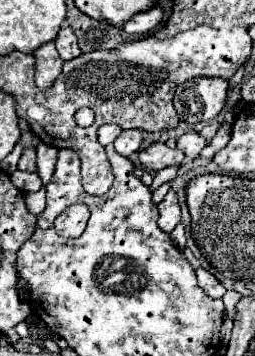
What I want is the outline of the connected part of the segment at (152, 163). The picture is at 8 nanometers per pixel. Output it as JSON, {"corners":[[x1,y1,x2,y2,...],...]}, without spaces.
{"corners":[[155,142,139,152,139,162,143,164,143,168,147,168,151,172,159,172,167,166,181,164,183,158,185,158,185,154,179,148,169,148,161,142]]}

